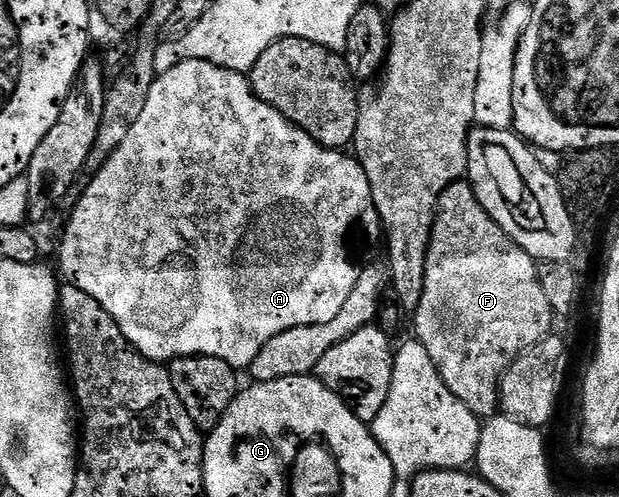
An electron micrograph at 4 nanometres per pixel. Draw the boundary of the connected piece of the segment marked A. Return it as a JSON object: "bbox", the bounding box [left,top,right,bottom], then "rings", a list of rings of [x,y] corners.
{"bbox":[60,61,383,371],"rings":[[[184,61],[171,67],[171,71],[158,73],[135,127],[127,131],[127,139],[119,143],[102,169],[88,179],[89,186],[82,188],[81,198],[72,206],[69,230],[61,237],[60,272],[63,277],[65,272],[64,280],[68,284],[77,285],[79,291],[87,291],[91,299],[105,308],[138,353],[162,363],[179,357],[214,357],[241,371],[275,335],[283,335],[283,331],[291,327],[331,323],[331,319],[343,311],[343,303],[347,303],[357,286],[359,269],[349,262],[349,249],[345,246],[349,233],[361,249],[375,248],[383,233],[369,180],[358,161],[348,152],[324,149],[307,131],[292,125],[275,107],[263,103],[263,99],[255,95],[246,74],[206,61]]]}

